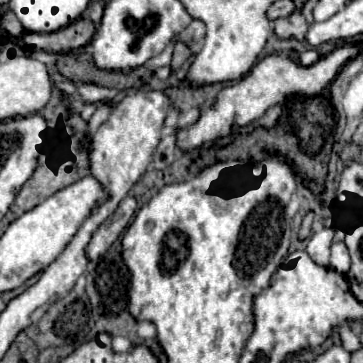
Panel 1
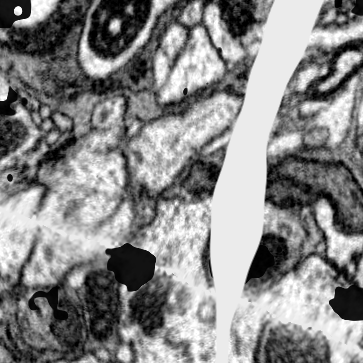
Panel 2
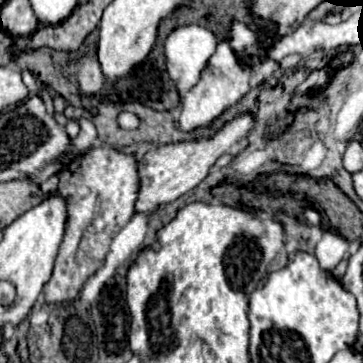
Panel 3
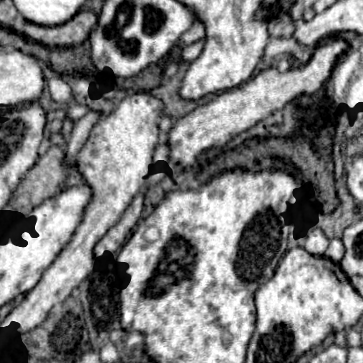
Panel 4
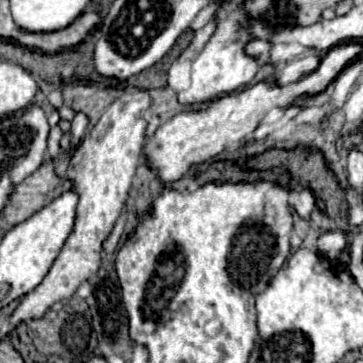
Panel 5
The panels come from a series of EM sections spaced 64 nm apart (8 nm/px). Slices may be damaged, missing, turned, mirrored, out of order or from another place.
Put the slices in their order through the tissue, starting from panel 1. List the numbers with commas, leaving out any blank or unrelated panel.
1, 4, 5, 2, 3

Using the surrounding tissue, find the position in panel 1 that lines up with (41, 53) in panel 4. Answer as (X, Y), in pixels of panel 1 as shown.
(42, 61)

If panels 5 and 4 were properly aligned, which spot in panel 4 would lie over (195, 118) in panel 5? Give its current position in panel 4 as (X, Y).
(198, 119)

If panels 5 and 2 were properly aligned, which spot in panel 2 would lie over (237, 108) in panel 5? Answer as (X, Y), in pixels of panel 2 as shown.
(211, 103)

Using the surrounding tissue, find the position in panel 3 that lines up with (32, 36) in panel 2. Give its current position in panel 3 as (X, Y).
(57, 35)

